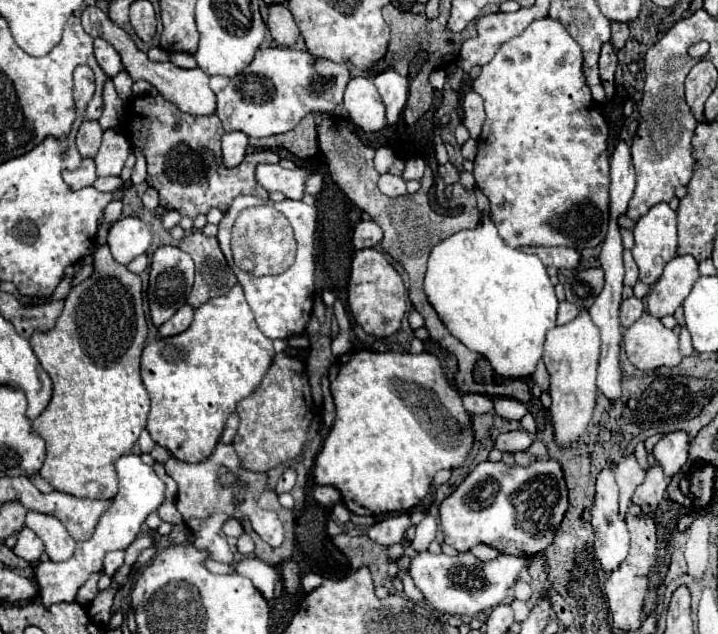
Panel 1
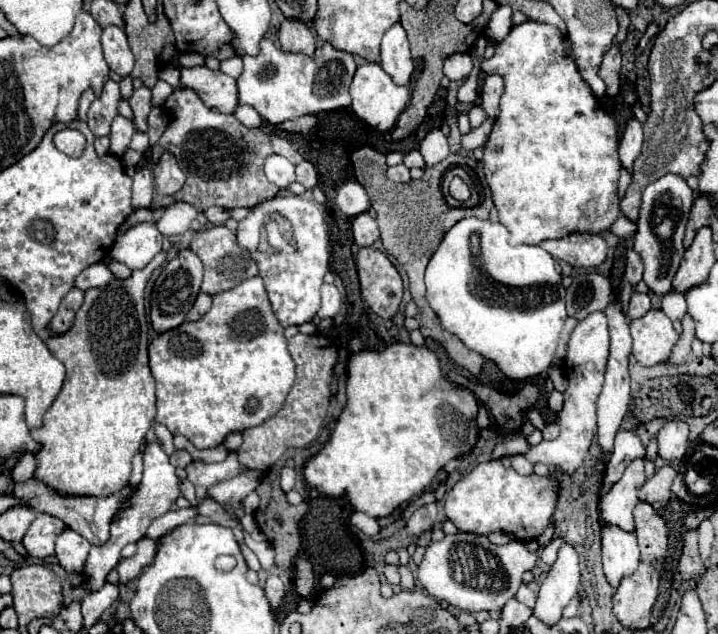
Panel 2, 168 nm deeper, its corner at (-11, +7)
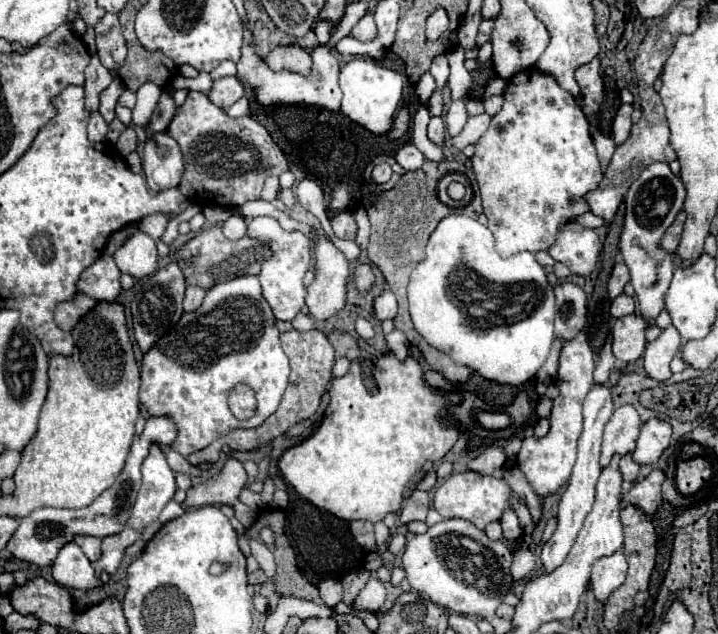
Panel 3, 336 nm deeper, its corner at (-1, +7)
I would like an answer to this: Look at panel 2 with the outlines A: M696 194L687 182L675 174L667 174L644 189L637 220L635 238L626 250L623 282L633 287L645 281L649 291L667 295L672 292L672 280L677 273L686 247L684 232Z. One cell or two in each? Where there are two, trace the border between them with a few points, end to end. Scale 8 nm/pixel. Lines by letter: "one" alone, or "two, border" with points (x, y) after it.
A: two, border (630, 246), (642, 259), (642, 280)

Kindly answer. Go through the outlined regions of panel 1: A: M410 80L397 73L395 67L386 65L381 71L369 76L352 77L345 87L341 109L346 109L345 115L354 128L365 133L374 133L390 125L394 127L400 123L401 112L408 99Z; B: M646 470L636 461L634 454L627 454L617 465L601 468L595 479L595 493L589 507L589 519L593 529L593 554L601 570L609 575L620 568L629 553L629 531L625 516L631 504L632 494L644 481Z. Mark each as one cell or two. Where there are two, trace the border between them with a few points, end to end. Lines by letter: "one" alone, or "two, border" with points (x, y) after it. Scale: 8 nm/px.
A: two, border (371, 76), (371, 82), (383, 102), (387, 124)
B: two, border (614, 465), (614, 479), (618, 488), (616, 509), (624, 518)

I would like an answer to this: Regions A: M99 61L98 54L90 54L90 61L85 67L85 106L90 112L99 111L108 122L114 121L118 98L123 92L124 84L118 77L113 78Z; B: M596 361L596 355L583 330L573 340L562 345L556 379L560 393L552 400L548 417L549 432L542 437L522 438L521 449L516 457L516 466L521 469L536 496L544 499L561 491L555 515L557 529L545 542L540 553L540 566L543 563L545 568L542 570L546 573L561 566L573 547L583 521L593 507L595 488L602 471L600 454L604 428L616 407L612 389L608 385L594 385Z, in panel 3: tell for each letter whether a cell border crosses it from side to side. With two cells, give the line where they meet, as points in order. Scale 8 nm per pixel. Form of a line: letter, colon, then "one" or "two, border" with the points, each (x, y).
A: two, border (113, 78), (98, 96), (98, 110)
B: two, border (593, 384), (583, 398), (582, 427), (577, 439), (576, 456), (562, 490)

